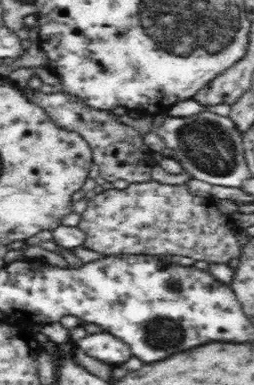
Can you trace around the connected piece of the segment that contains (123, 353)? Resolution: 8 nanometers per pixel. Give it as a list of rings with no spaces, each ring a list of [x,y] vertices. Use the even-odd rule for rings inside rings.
[[[108,332],[86,335],[77,344],[88,356],[108,364],[122,364],[132,356],[130,347]]]

